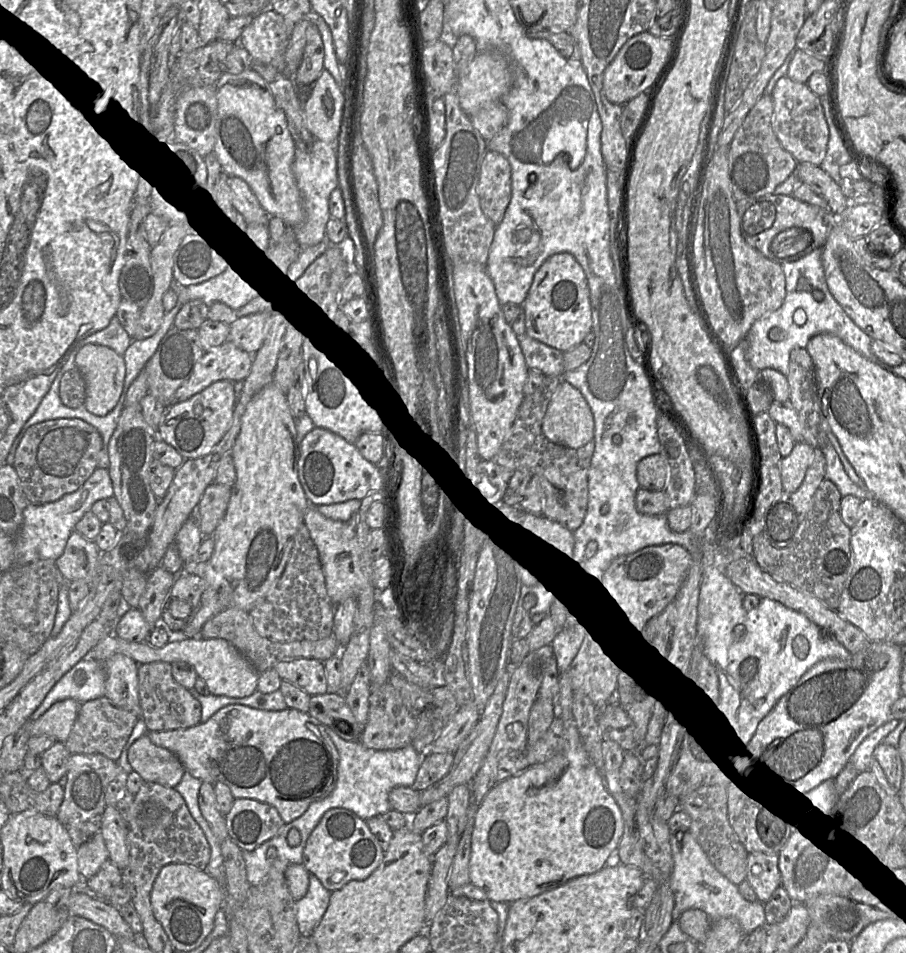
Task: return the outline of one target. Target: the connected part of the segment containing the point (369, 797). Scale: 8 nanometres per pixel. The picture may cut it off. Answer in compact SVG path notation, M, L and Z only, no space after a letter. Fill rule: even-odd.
M326 727L325 730L339 755L337 780L334 789L324 799L313 802L299 818L291 823L284 824L279 832L270 840L264 842L254 850L242 850L247 880L250 885L258 885L269 873L271 861L268 860L266 852L270 847L277 850L277 858L282 863L286 863L286 868L290 864L301 865L303 850L307 840L328 810L344 808L350 810L363 820L380 816L391 809L388 796L393 788L399 786L412 787L415 782L422 762L422 755L412 745L397 750L373 750L366 748L360 741L348 742L342 739L329 727ZM291 829L298 830L300 834L300 843L296 847L291 847L287 843L287 834Z

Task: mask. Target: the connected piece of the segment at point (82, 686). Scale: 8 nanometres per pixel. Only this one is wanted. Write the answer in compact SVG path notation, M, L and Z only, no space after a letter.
M90 658L80 660L53 686L29 720L38 719L58 701L74 699L82 704L103 697L105 681L103 662Z

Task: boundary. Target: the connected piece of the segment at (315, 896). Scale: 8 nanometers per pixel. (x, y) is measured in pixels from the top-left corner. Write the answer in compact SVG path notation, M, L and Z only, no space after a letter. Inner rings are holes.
M309 873L306 895L295 902L295 915L299 932L309 936L321 921L329 905L331 892L325 889L318 878Z

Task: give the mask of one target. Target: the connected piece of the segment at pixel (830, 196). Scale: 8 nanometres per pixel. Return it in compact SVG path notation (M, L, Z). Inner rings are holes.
M798 162L795 172L799 180L821 195L828 203L828 209L840 215L848 206L841 186L837 184L820 166Z

